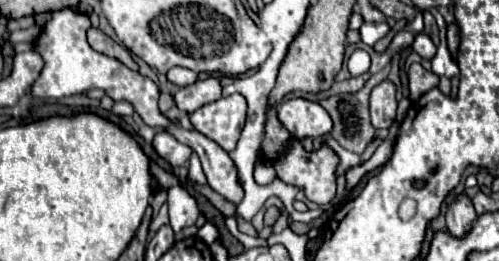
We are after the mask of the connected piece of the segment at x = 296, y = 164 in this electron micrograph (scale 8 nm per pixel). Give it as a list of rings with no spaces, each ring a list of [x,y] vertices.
[[[289,142],[289,150],[285,150],[285,158],[281,158],[281,162],[277,162],[275,172],[277,178],[283,180],[289,186],[297,186],[305,192],[307,200],[315,202],[315,204],[329,204],[335,198],[335,170],[339,166],[339,156],[333,152],[331,146],[321,144],[317,150],[305,150],[301,144]]]

